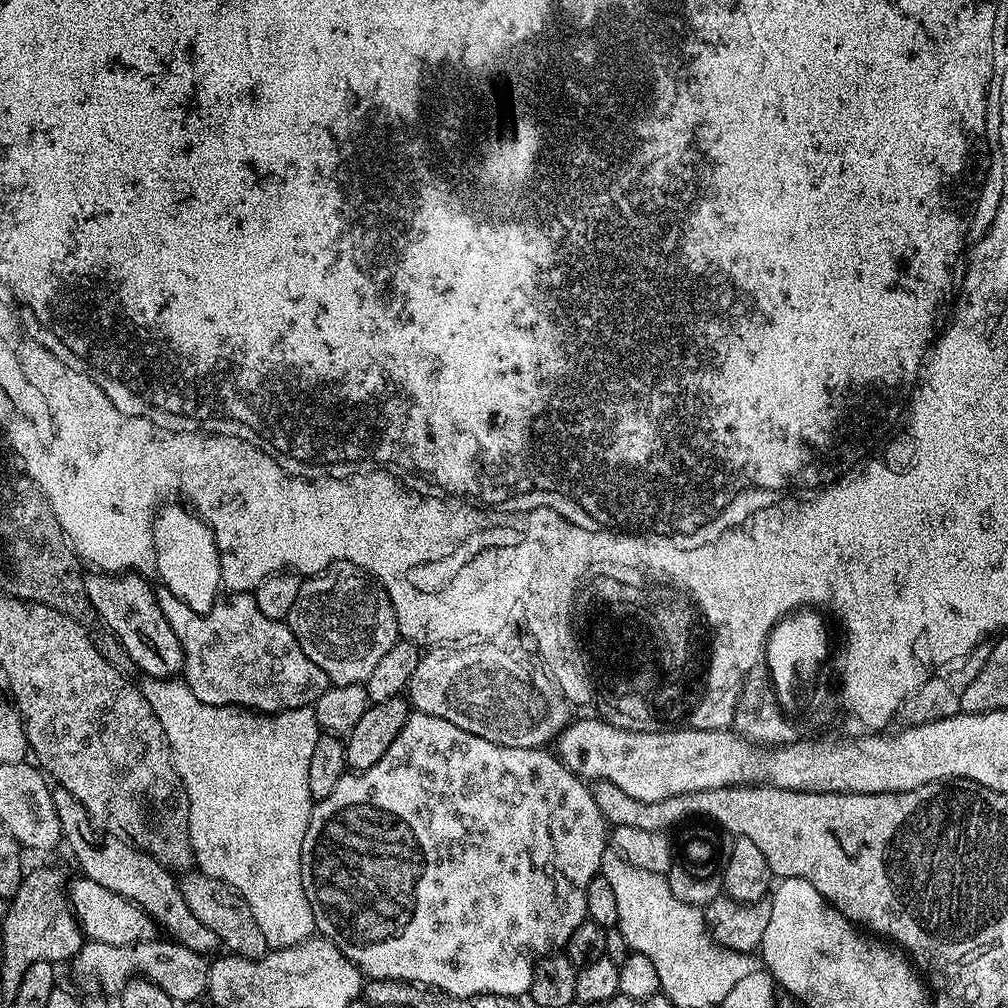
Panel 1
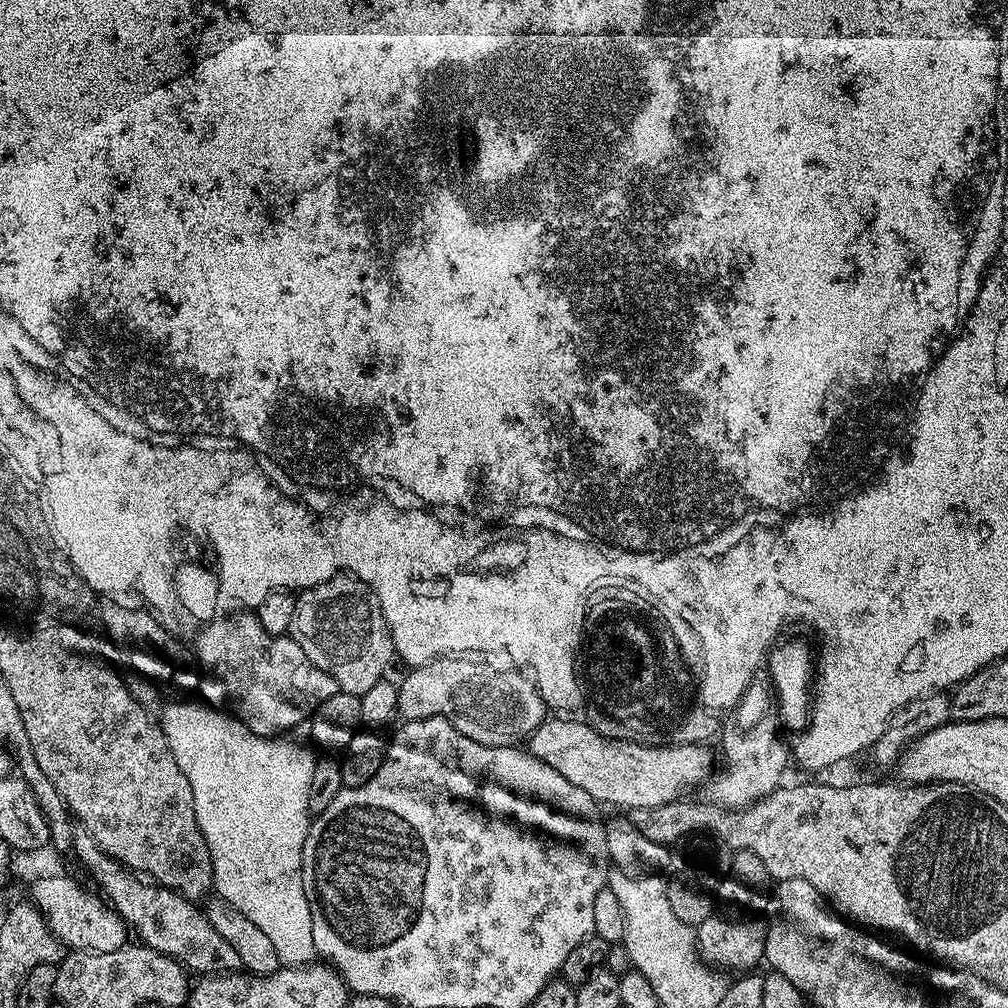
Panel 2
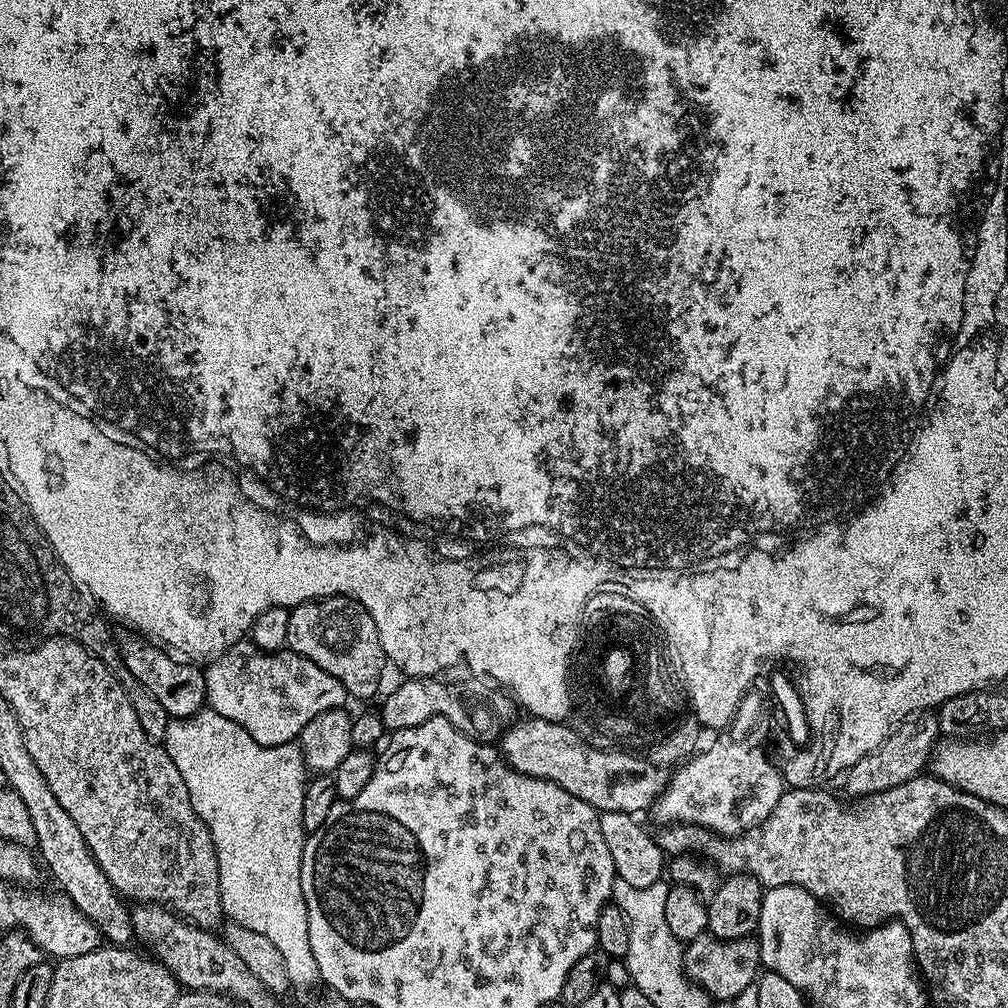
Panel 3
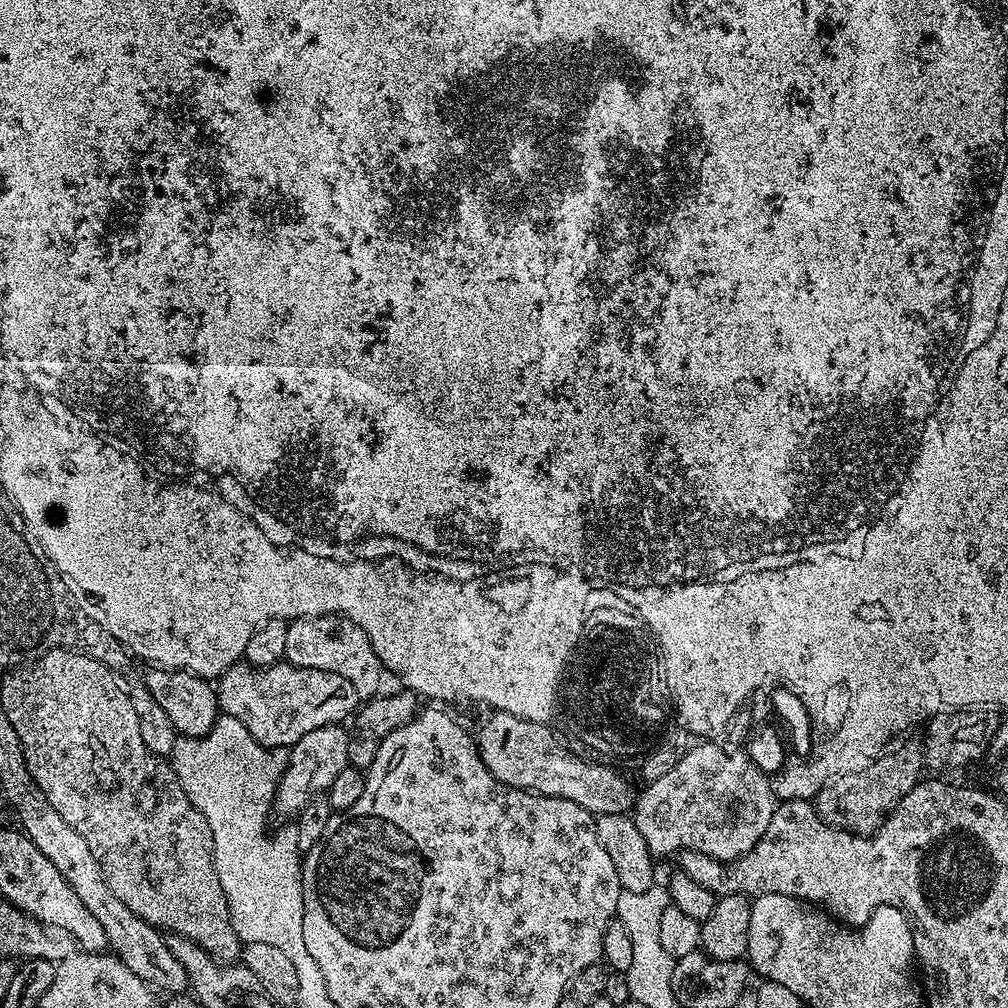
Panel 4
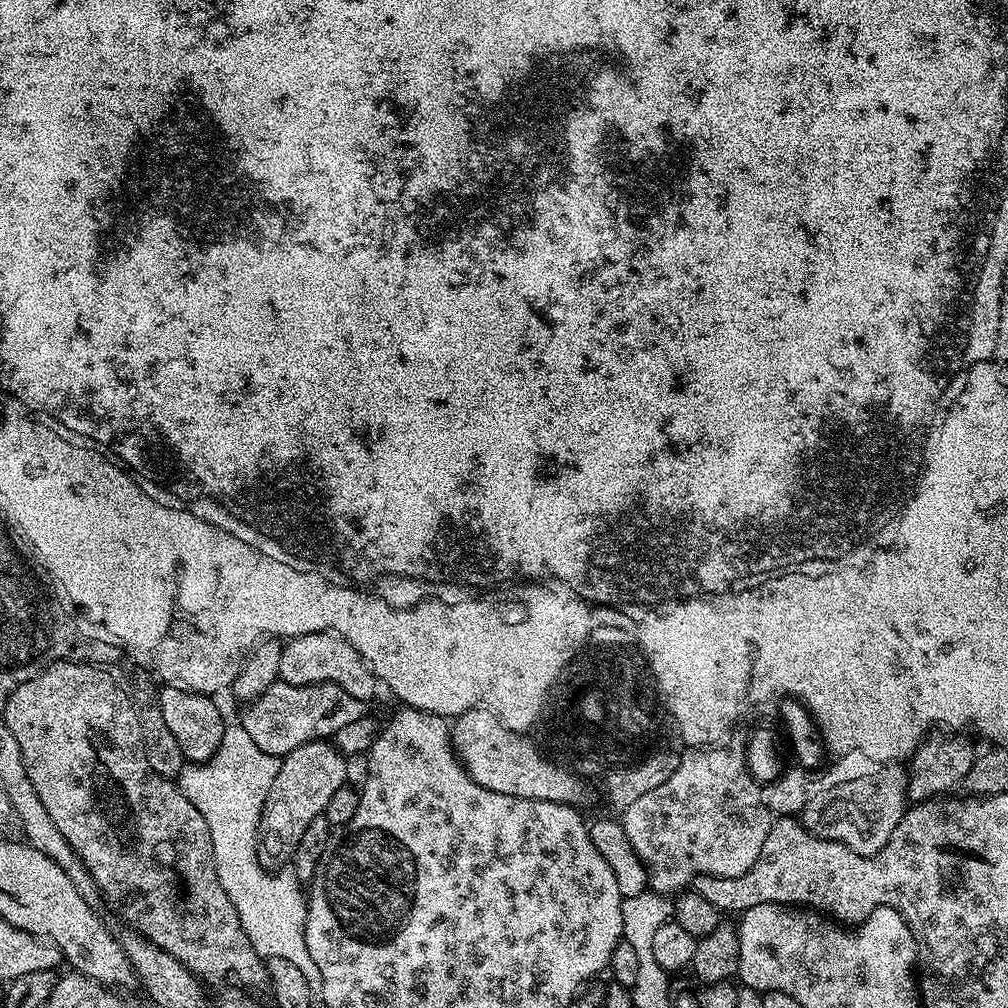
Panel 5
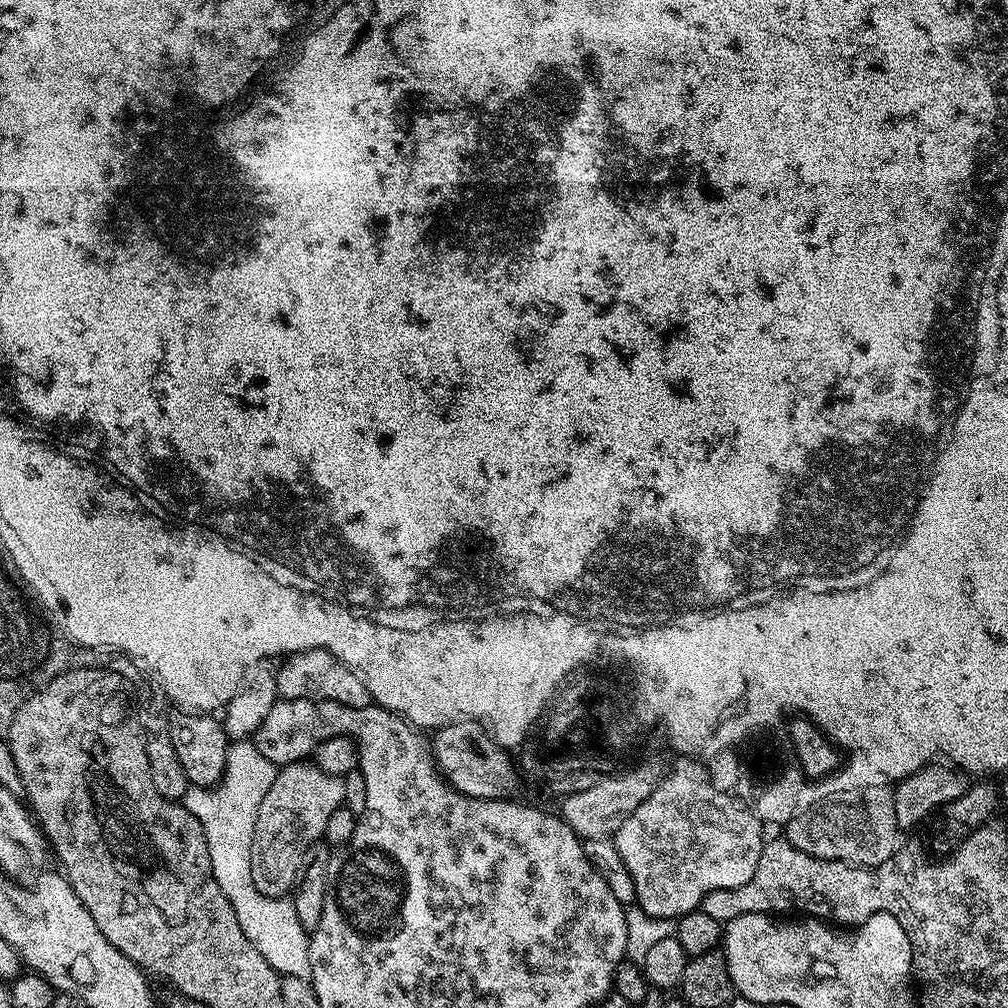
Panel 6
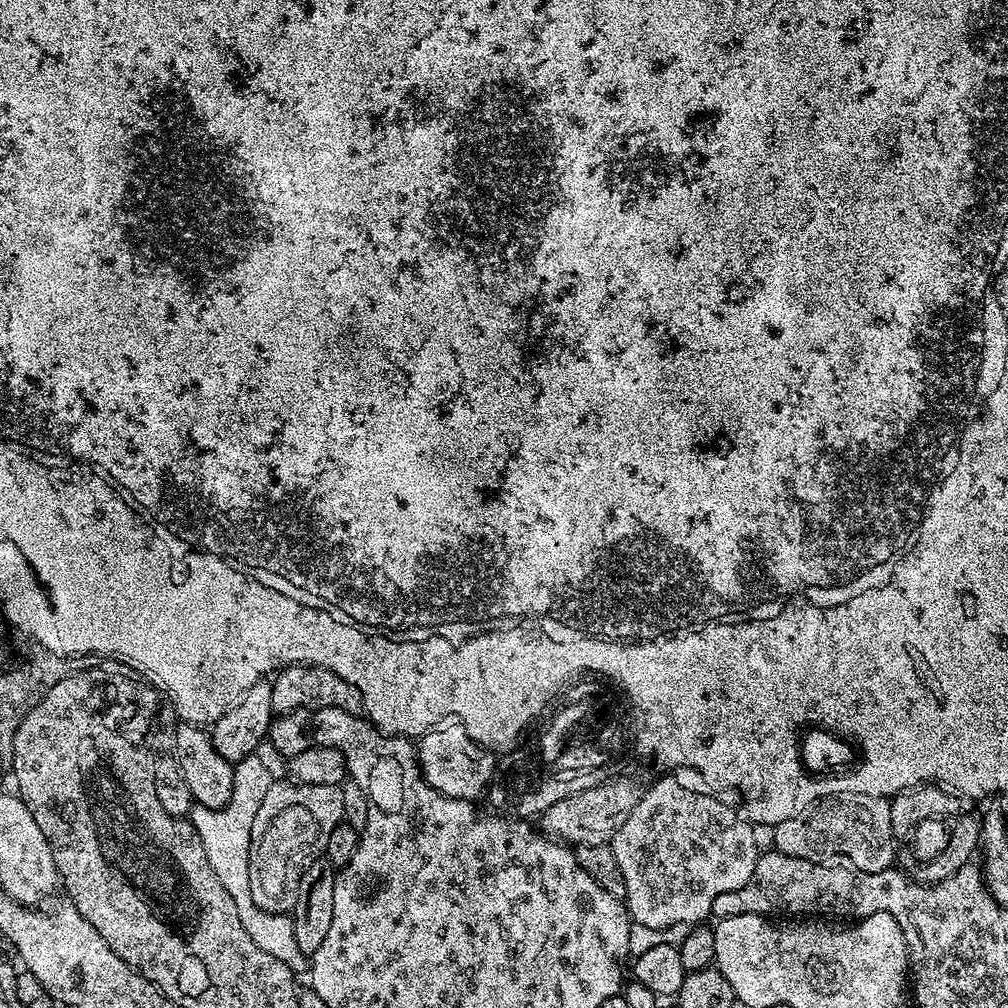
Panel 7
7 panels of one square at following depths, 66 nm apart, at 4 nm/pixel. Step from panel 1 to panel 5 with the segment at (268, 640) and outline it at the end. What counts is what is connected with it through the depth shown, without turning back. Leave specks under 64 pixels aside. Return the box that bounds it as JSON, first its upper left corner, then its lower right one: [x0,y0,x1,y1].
[242,682,366,757]

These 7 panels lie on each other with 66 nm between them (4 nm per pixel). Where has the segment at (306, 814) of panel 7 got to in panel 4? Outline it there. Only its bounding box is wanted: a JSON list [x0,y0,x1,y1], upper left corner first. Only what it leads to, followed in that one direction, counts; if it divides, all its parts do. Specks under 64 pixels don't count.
[275,724,350,818]

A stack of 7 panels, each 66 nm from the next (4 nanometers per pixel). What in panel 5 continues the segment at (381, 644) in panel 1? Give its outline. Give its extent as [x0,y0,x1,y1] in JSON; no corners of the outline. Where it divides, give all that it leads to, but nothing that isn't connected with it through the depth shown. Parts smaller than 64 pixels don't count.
[280,631,378,702]

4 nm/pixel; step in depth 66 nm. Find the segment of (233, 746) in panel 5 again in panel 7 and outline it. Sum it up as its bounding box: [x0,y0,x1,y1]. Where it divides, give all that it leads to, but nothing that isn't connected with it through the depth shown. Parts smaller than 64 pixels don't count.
[190,754,306,970]

